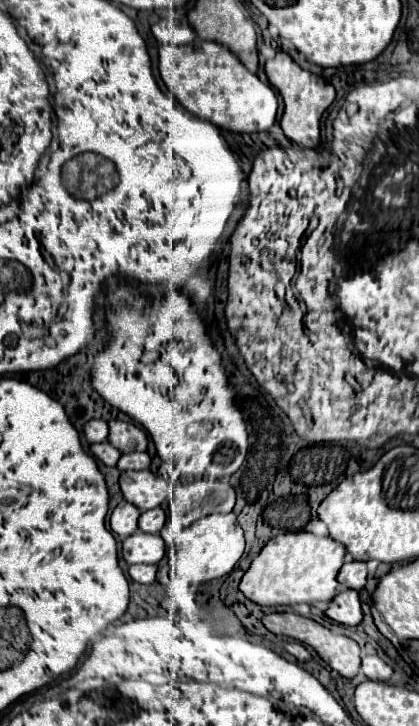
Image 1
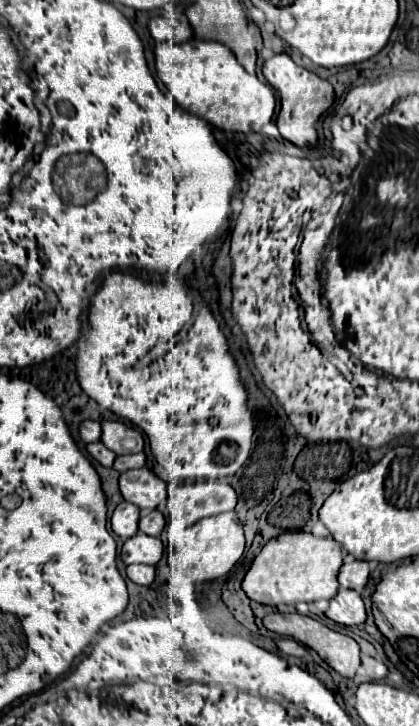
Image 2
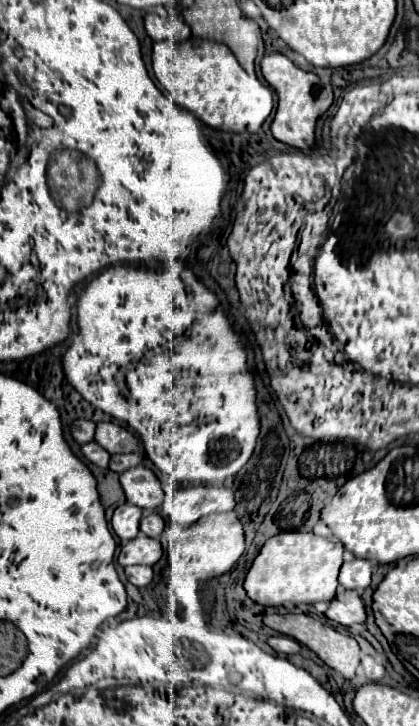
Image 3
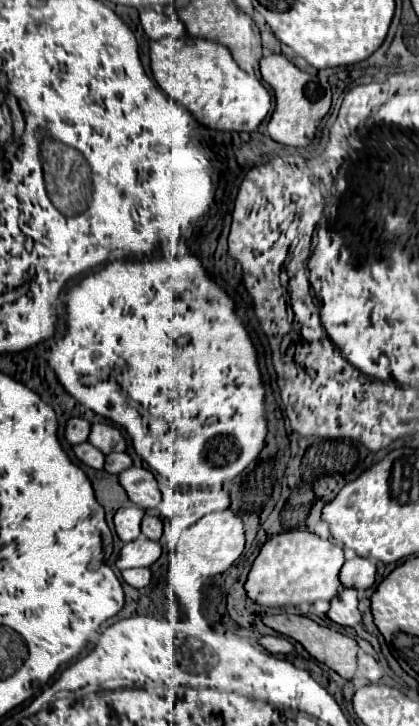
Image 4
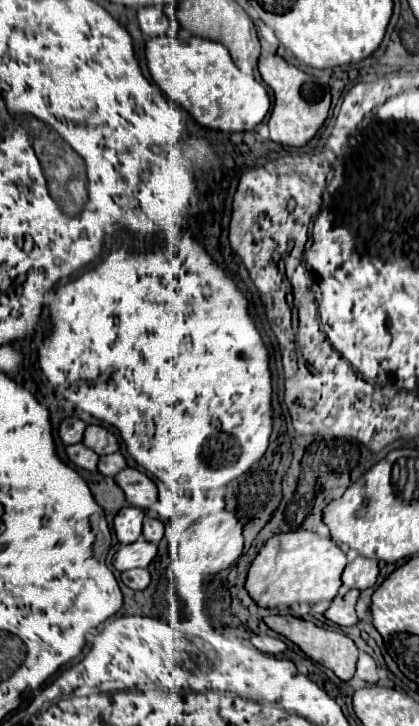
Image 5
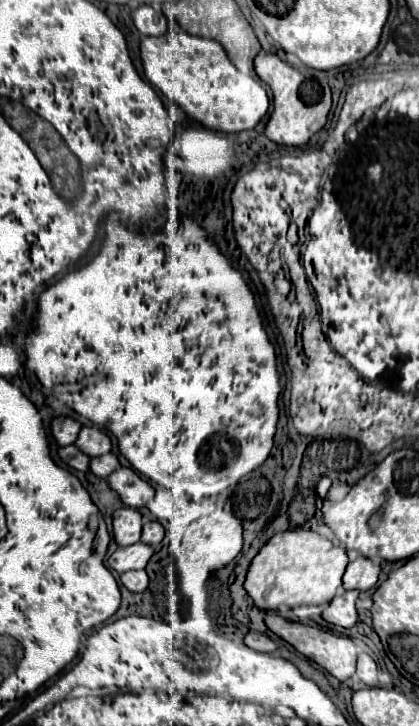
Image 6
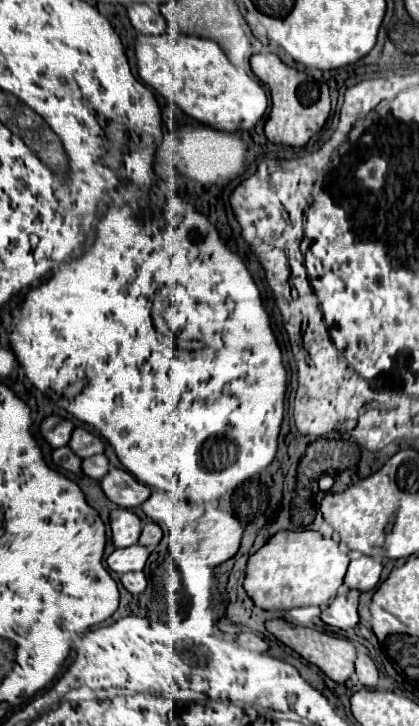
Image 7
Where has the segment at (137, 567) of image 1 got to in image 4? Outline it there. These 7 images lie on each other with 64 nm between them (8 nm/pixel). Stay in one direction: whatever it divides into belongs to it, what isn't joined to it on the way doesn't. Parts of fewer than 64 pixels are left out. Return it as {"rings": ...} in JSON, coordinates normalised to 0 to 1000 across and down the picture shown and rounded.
{"rings":[[[310,782],[310,785],[291,785],[291,796],[320,807],[320,810],[344,810],[358,802],[358,785],[353,782]]]}

